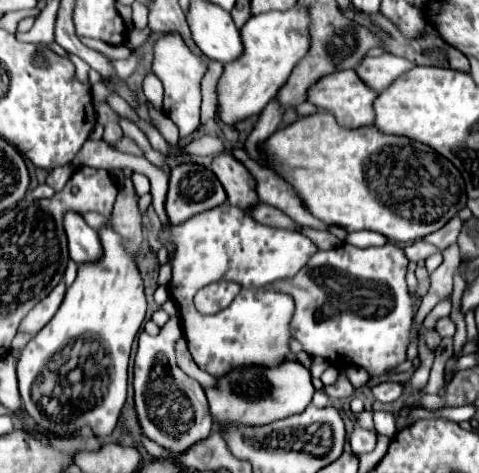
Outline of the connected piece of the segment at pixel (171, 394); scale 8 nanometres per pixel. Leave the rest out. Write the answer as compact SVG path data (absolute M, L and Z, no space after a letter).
M171 316L161 328L157 337L149 333L139 335L139 349L135 355L135 411L143 433L161 445L163 449L171 451L173 455L185 453L195 443L209 437L213 429L213 419L209 413L207 397L203 387L183 373L175 359L175 343L182 336L182 328L178 317Z

